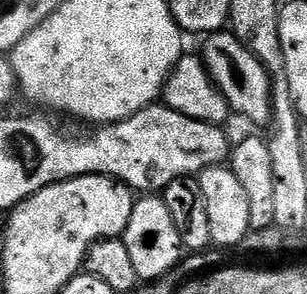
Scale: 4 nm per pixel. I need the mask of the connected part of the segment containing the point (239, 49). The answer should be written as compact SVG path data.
M214 33L204 40L205 68L212 75L215 85L229 103L234 116L242 115L253 123L268 124L273 118L273 85L269 70L253 56L246 44L232 33Z

